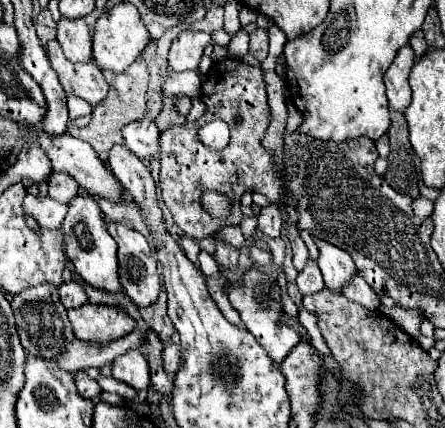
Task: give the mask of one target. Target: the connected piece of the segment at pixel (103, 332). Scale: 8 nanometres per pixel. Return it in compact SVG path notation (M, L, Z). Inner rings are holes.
M90 302L68 310L68 320L72 324L74 336L84 342L106 344L134 330L134 320L124 310Z

